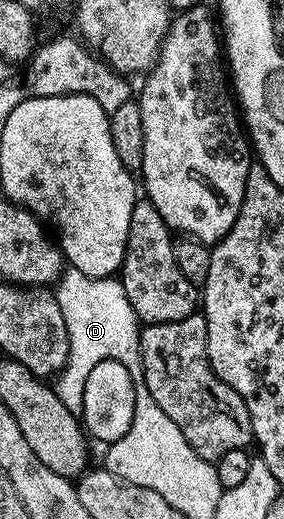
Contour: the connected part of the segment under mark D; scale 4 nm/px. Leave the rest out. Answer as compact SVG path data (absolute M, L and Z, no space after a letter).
M73 269L63 270L57 284L58 304L64 313L70 348L66 368L56 376L56 390L60 401L72 412L81 412L84 401L84 381L88 373L105 359L120 361L136 381L142 379L140 353L140 320L124 293L121 278L97 279Z

